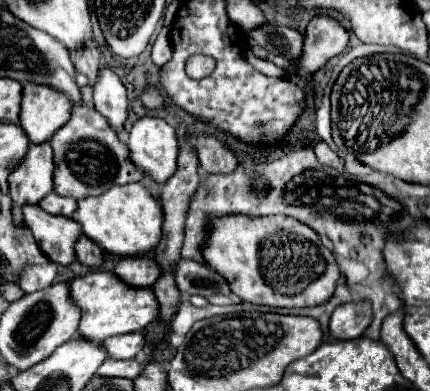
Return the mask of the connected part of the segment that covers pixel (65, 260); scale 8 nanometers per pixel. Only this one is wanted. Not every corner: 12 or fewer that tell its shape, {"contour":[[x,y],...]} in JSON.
{"contour":[[25,204],[23,220],[43,254],[69,266],[81,224]]}

